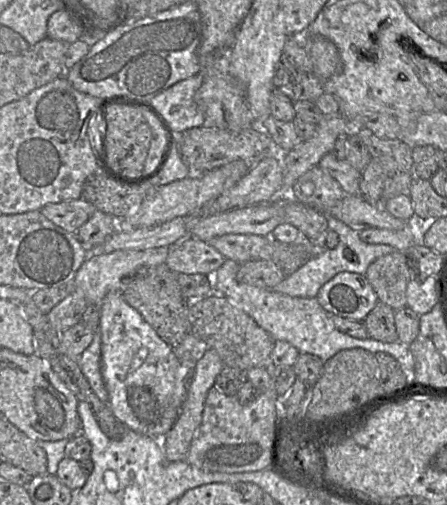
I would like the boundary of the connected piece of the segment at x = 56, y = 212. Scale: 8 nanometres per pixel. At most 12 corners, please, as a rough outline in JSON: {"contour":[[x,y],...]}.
{"contour":[[85,199],[49,203],[40,212],[76,233],[96,210]]}

